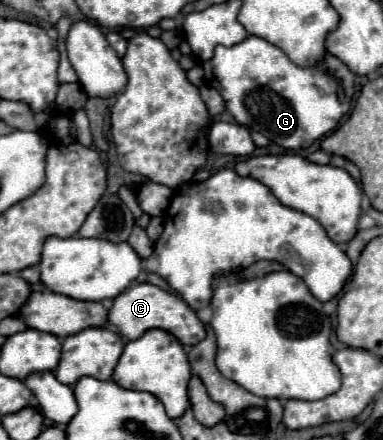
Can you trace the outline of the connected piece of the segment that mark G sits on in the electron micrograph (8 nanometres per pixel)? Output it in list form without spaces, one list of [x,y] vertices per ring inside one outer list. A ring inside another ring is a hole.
[[[249,36],[243,42],[235,46],[217,46],[215,54],[211,60],[203,64],[205,70],[205,82],[209,86],[215,86],[223,100],[227,110],[235,116],[235,120],[249,130],[261,132],[267,136],[271,142],[287,148],[287,150],[301,150],[309,148],[317,138],[333,132],[339,124],[339,120],[351,110],[351,98],[355,90],[355,74],[335,56],[327,54],[321,68],[301,68],[293,64],[283,50],[273,46],[271,42],[259,38],[259,36]]]

